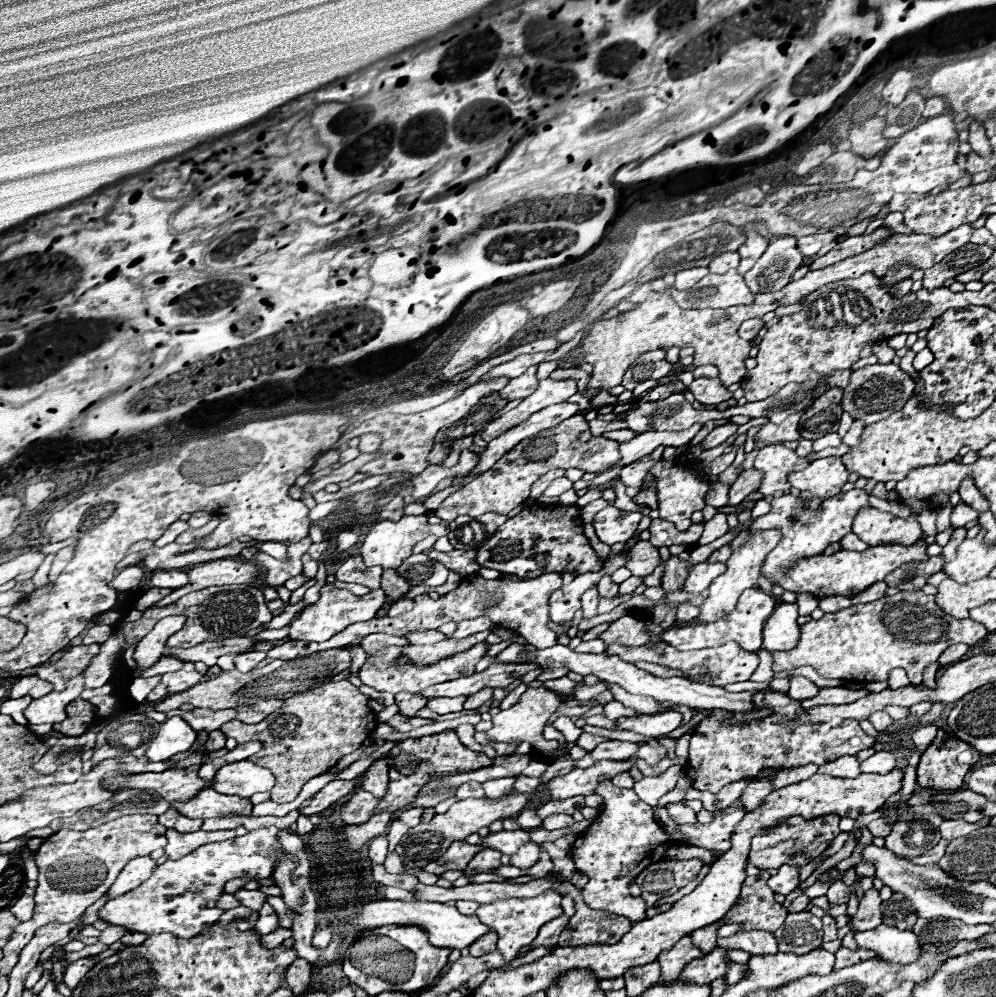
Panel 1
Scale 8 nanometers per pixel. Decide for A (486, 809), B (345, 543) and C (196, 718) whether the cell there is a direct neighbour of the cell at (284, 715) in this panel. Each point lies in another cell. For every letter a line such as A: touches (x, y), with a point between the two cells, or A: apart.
A: apart
B: apart
C: touches (226, 722)

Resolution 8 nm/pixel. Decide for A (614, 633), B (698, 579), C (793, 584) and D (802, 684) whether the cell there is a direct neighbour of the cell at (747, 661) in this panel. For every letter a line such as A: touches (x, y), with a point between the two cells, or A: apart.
A: touches (629, 645)
B: apart
C: apart
D: apart

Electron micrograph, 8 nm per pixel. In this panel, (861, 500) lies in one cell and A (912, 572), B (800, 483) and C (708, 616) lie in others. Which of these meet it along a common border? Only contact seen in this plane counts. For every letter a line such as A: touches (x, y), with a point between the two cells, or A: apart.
A: apart
B: touches (819, 503)
C: touches (773, 547)

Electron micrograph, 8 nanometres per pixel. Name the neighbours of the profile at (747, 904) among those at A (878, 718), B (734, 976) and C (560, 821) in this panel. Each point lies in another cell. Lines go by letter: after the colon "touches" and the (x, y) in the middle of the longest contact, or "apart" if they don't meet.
A: apart
B: apart
C: apart

